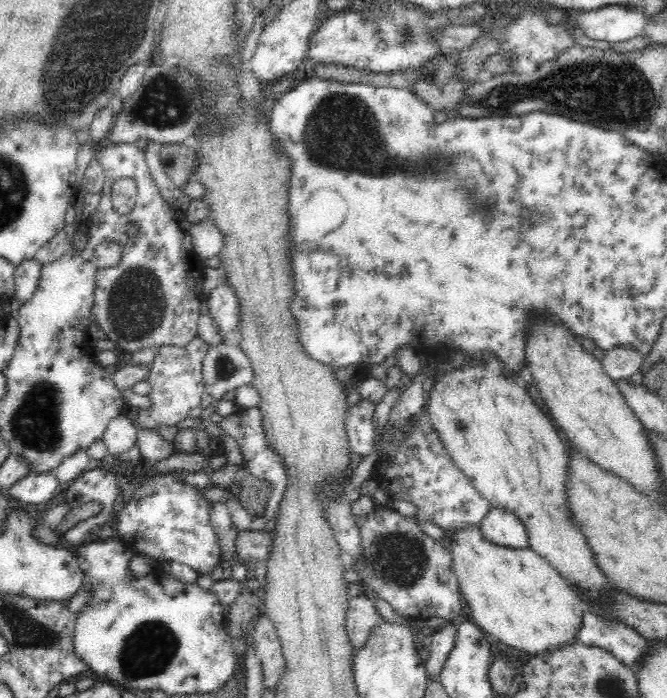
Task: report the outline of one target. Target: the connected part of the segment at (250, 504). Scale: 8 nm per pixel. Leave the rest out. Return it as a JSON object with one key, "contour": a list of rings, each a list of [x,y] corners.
{"contour":[[[245,469],[238,472],[236,479],[240,487],[240,504],[248,511],[249,517],[260,517],[267,504],[269,484],[252,477]]]}

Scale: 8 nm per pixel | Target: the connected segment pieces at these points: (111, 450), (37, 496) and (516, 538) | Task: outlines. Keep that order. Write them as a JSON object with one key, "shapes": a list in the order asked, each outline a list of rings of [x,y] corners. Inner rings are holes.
{"shapes":[[[[122,413],[108,423],[103,440],[107,448],[106,454],[118,459],[137,444],[136,426],[127,414]]],[[[28,473],[24,479],[3,492],[7,498],[26,506],[48,502],[61,488],[54,473]]],[[[492,507],[481,521],[481,534],[496,545],[508,549],[530,548],[530,539],[523,523],[510,510]]]]}

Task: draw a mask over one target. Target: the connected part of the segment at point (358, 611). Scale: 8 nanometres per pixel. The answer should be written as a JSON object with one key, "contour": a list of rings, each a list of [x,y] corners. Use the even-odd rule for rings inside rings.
{"contour":[[[362,595],[349,600],[348,614],[346,614],[346,632],[351,645],[360,650],[368,640],[370,633],[376,626],[382,626],[386,620],[378,613],[375,601]]]}

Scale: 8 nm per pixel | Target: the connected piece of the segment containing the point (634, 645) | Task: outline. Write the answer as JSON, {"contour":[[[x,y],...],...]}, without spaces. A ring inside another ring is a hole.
{"contour":[[[586,608],[583,622],[576,632],[576,642],[589,647],[600,647],[635,668],[648,648],[648,641],[632,627],[616,619],[602,619]]]}

